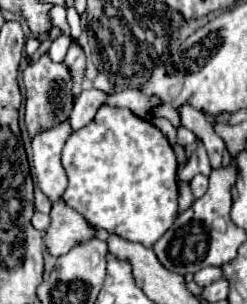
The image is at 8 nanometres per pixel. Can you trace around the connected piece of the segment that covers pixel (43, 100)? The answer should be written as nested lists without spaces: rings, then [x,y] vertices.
[[[45,53],[39,57],[39,61],[27,65],[27,69],[23,71],[23,81],[25,81],[25,89],[27,89],[25,127],[27,127],[29,137],[35,137],[37,133],[41,133],[49,127],[57,127],[69,119],[75,95],[71,91],[73,77],[65,63],[53,63],[49,53]]]

